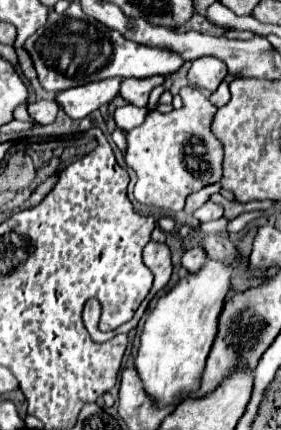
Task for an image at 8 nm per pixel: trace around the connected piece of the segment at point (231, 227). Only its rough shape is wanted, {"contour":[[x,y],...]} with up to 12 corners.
{"contour":[[263,211],[243,213],[229,222],[229,233],[240,232]]}

